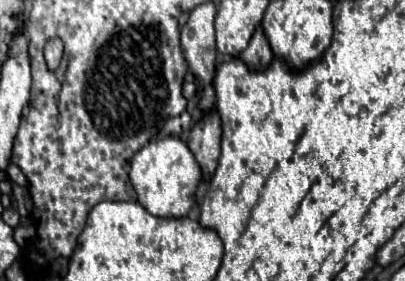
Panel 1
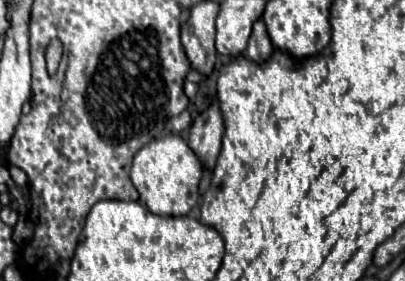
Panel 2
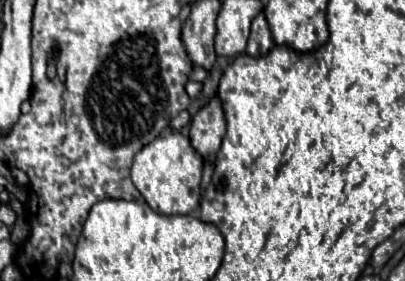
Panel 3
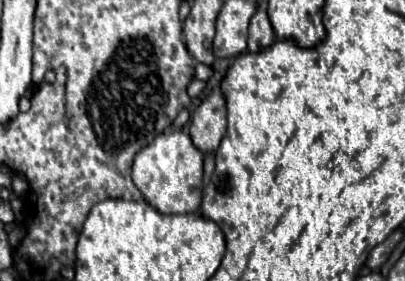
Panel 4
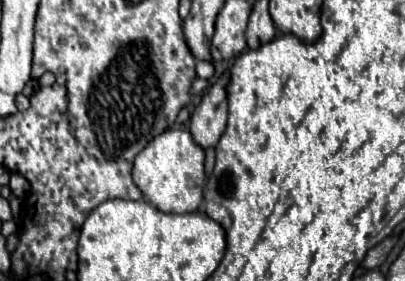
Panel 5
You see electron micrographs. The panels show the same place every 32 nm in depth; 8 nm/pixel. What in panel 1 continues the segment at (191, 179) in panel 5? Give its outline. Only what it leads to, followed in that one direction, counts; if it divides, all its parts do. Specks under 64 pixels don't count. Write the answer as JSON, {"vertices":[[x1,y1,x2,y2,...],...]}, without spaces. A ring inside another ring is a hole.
{"vertices":[[162,138,148,142,130,166,130,182,138,194,138,202,160,218,184,218,196,202,196,186,200,184,200,168,180,138]]}

